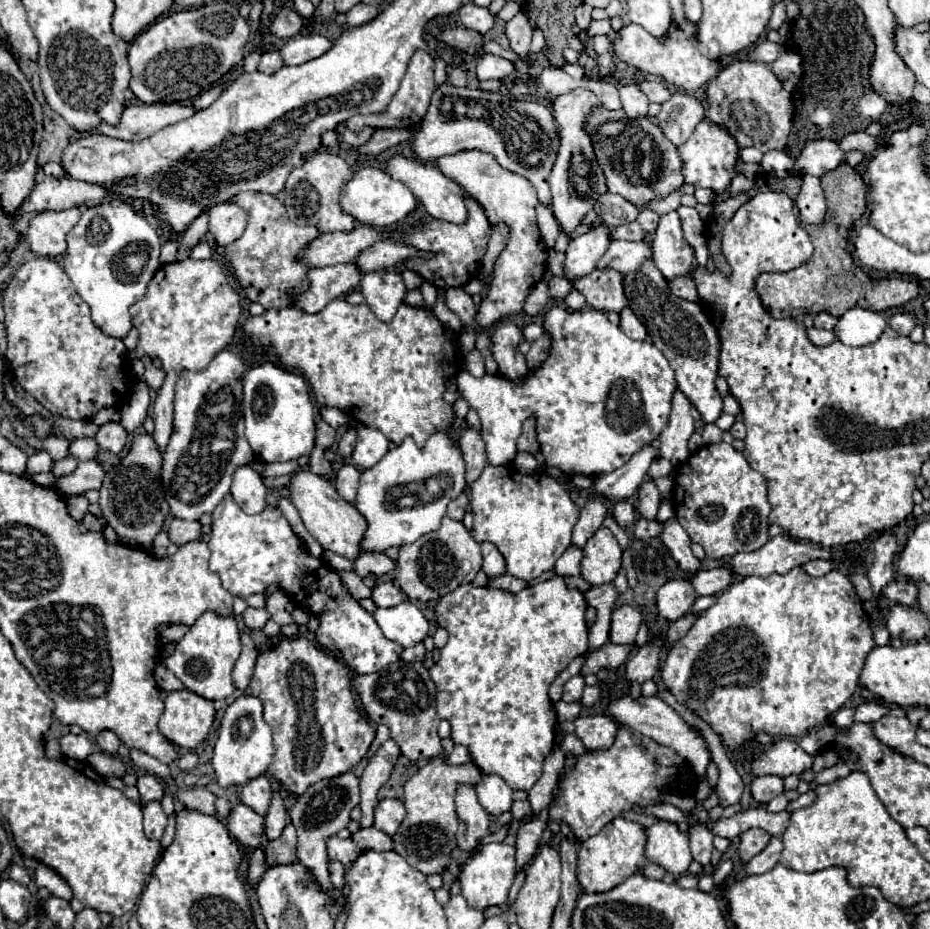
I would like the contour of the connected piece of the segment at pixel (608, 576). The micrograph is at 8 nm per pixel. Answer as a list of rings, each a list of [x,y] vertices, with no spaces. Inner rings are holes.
[[[600,527],[582,549],[580,575],[592,587],[614,581],[622,565],[622,549],[610,529]]]

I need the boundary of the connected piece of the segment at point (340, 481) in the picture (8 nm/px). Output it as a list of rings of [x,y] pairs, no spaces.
[[[342,465],[342,469],[336,475],[336,491],[342,499],[346,499],[348,503],[356,501],[356,485],[360,479],[360,471],[354,465]]]

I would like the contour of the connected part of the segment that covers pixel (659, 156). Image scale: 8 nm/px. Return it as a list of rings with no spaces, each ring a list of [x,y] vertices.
[[[594,107],[584,119],[584,129],[592,139],[592,147],[598,165],[604,171],[608,191],[622,195],[632,205],[642,207],[648,201],[664,199],[684,183],[684,177],[680,177],[678,147],[670,141],[664,141],[664,133],[660,133],[660,127],[650,123],[648,117],[630,119],[622,109],[610,111],[606,107]]]

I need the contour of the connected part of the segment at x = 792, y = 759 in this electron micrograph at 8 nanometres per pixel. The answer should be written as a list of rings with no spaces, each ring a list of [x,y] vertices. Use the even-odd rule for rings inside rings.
[[[780,739],[752,761],[752,773],[778,777],[788,777],[792,773],[800,775],[812,767],[812,759],[814,757],[804,753],[796,741]]]

